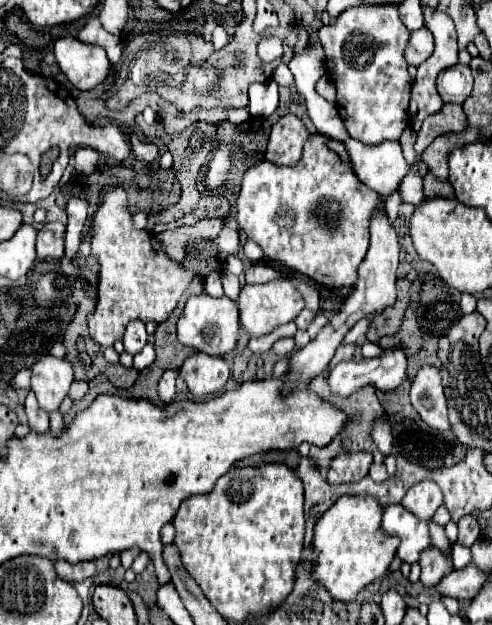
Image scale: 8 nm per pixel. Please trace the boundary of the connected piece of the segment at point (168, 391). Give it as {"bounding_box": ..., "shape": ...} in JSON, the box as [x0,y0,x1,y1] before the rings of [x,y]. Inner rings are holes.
{"bounding_box":[158,369,178,403],"shape":[[[170,369],[170,371],[166,371],[166,373],[162,375],[162,379],[160,379],[160,385],[158,385],[158,393],[160,393],[160,399],[162,399],[164,403],[170,403],[170,401],[176,397],[176,389],[174,389],[174,381],[176,381],[176,375],[178,375],[178,371]]]}

